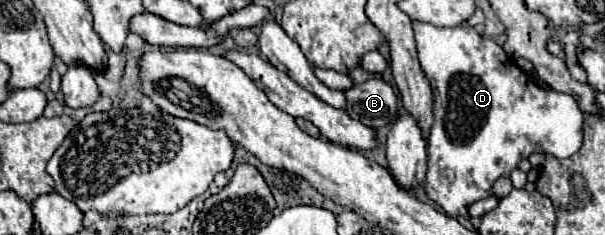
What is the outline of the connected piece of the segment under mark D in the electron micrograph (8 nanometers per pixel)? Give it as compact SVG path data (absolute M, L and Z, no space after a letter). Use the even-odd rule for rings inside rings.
M413 21L413 31L421 71L425 71L433 89L435 113L435 123L427 141L429 169L425 191L445 209L445 213L451 217L467 215L467 209L475 201L493 195L493 183L499 177L509 177L511 171L517 169L519 161L527 159L531 153L549 153L557 159L567 159L579 151L583 143L585 113L571 95L557 93L553 89L547 91L535 85L495 41L477 35L469 25L441 29Z

